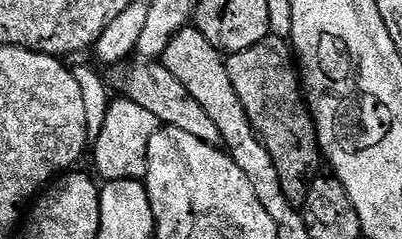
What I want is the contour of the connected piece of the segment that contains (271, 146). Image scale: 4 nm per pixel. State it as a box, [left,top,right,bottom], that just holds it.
[225,36,323,206]

